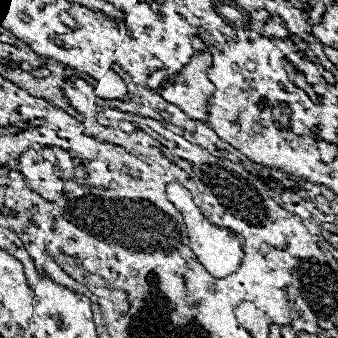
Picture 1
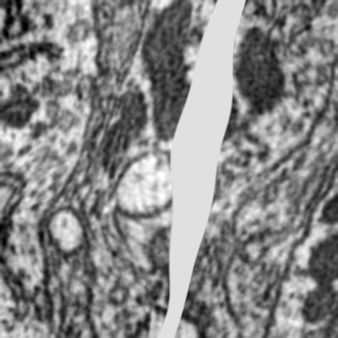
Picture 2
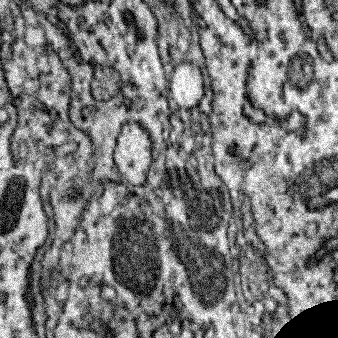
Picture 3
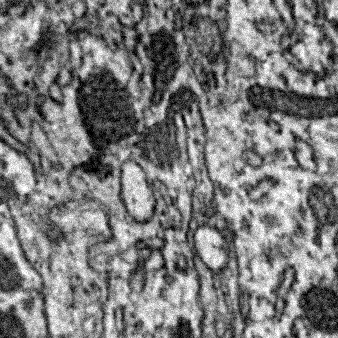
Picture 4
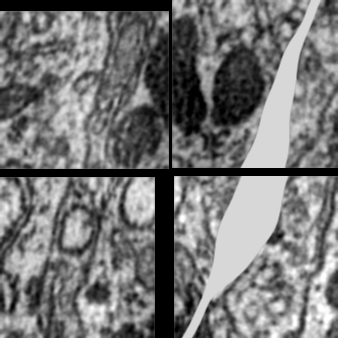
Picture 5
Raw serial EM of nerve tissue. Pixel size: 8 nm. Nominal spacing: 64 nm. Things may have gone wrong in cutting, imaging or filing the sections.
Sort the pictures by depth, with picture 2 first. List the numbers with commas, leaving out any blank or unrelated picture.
2, 5, 3, 4, 1

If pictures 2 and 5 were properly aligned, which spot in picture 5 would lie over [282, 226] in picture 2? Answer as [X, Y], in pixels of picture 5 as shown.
[293, 252]

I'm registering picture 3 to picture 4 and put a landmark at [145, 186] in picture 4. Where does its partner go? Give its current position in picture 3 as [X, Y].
[144, 163]

